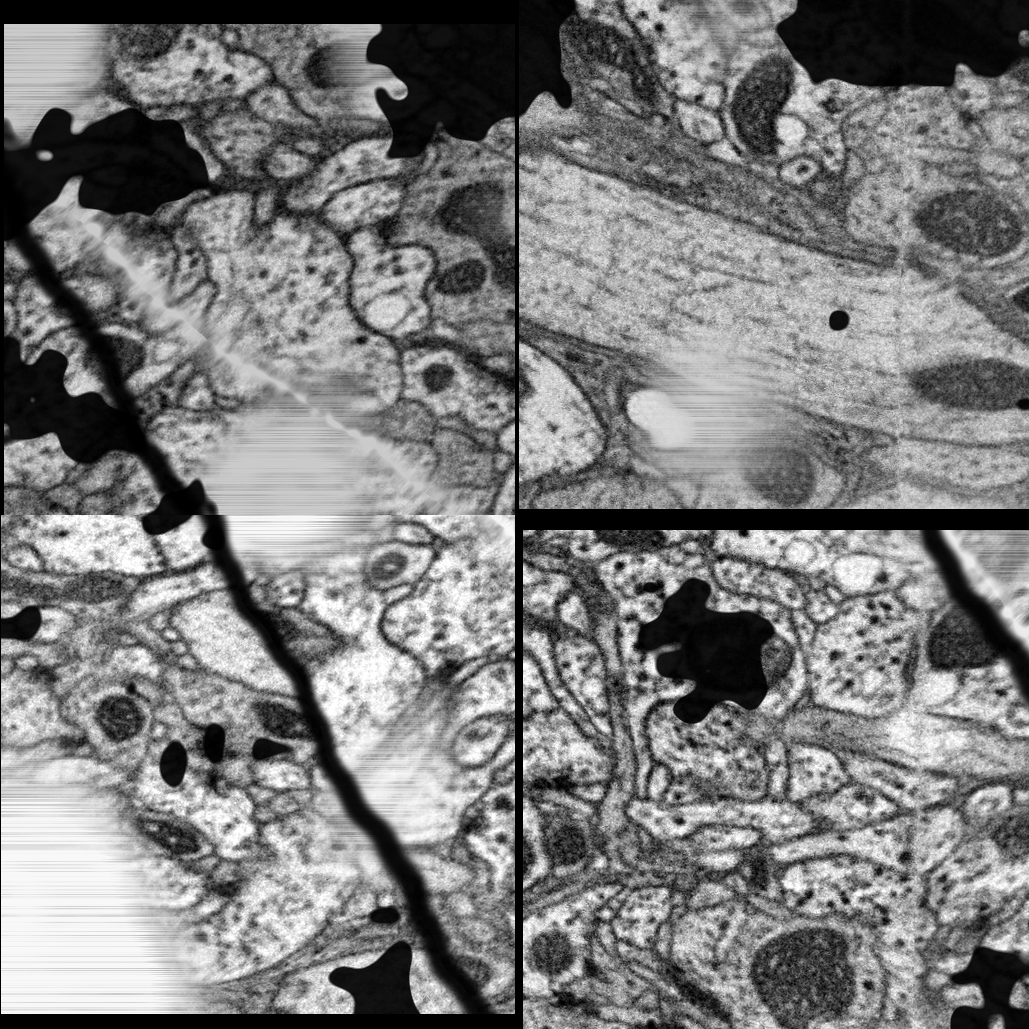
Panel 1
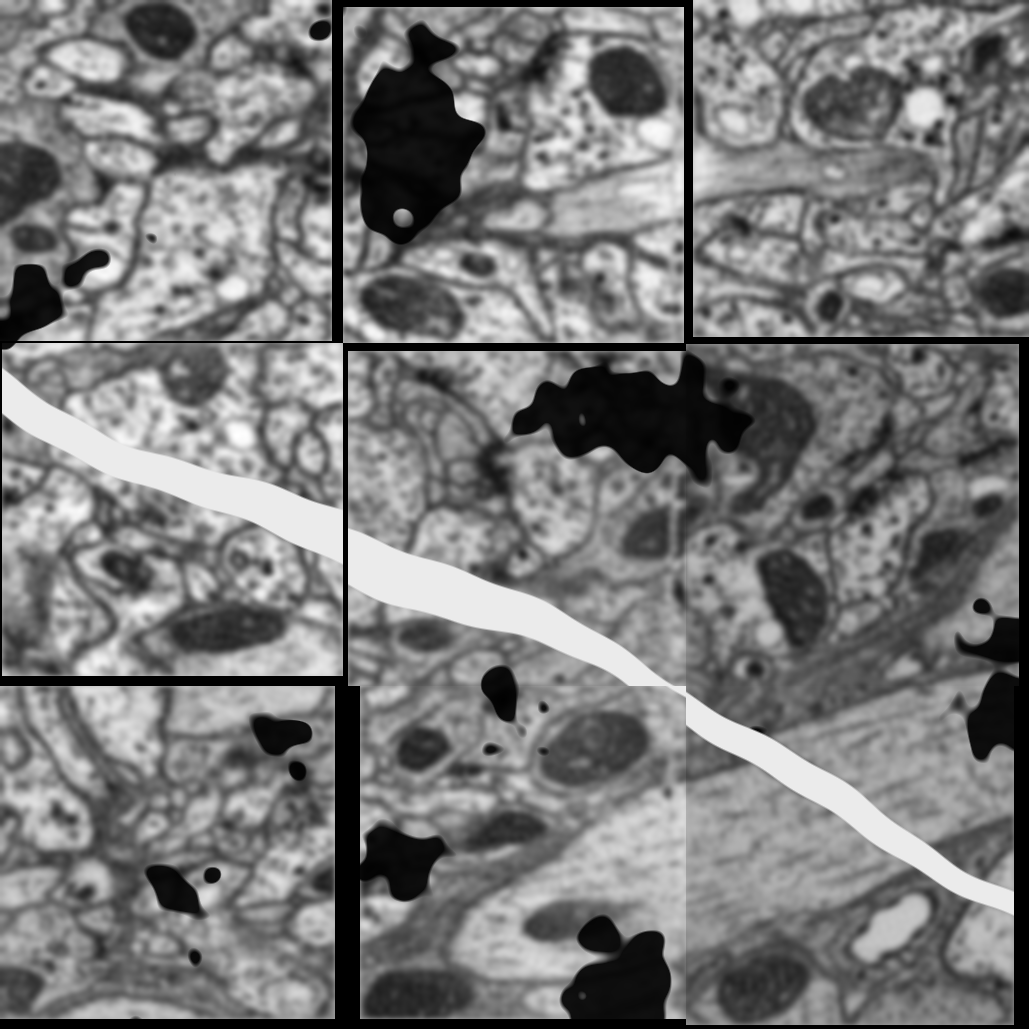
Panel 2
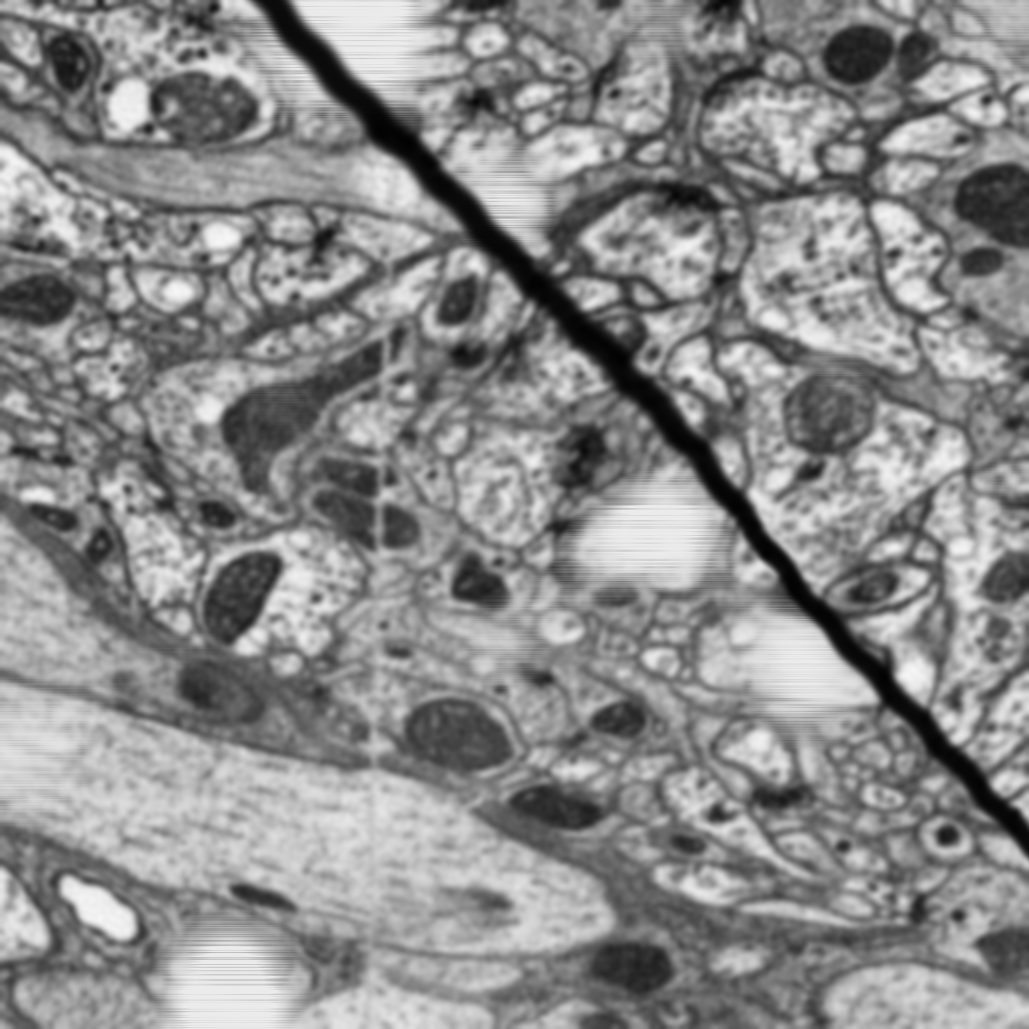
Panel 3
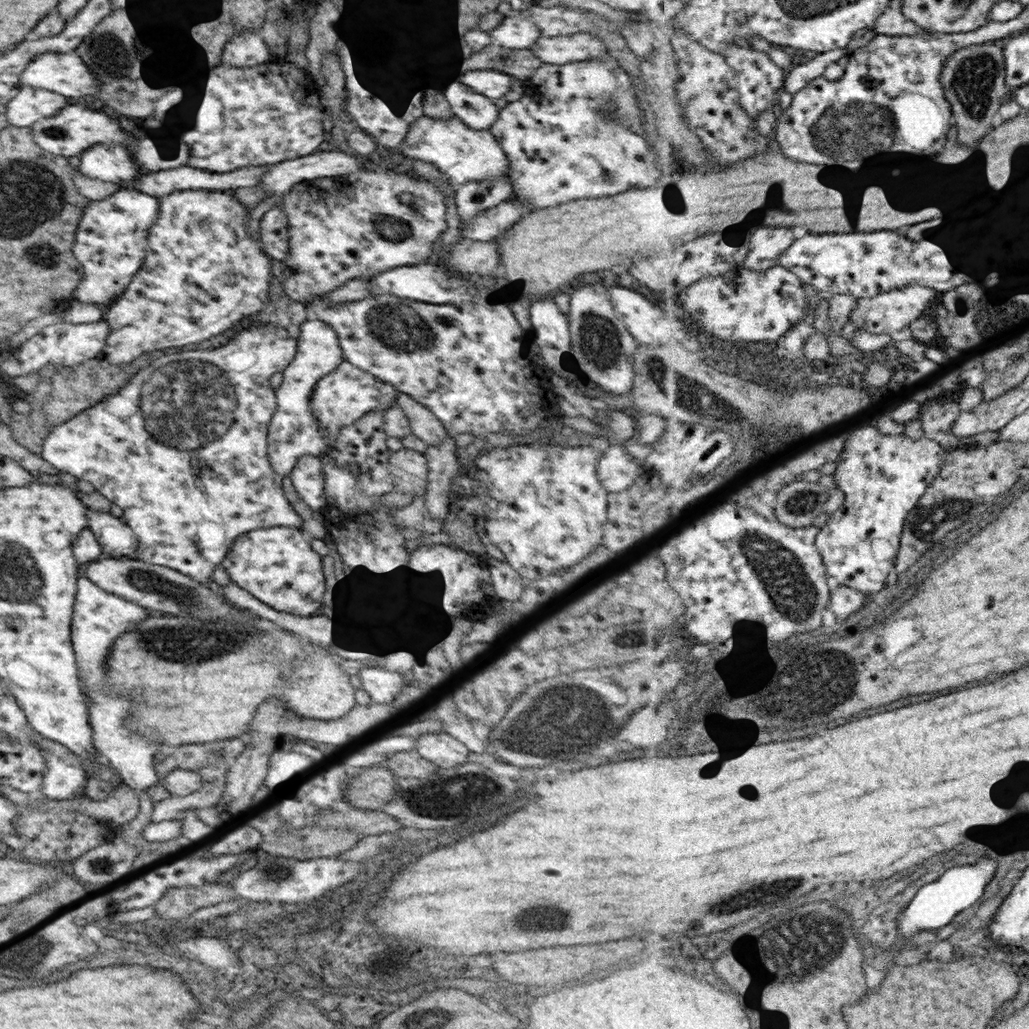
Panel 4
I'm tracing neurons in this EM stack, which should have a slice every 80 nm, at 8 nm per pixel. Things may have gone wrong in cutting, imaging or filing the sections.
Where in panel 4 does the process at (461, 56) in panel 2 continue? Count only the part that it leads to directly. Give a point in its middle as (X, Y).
(491, 85)

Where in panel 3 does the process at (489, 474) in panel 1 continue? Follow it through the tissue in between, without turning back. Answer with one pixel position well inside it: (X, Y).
(995, 435)

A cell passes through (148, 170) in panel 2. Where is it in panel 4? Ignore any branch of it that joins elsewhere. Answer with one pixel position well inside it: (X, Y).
(110, 163)

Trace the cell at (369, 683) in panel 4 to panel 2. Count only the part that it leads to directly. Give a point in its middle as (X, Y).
(382, 692)

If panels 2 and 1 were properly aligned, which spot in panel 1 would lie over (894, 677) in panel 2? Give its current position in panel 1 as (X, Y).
(663, 178)

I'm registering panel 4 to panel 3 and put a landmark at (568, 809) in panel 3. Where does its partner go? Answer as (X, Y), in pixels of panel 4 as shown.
(458, 799)

